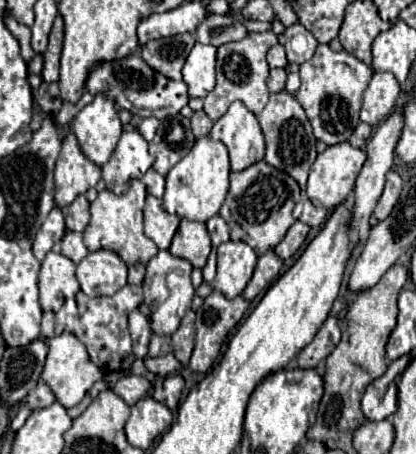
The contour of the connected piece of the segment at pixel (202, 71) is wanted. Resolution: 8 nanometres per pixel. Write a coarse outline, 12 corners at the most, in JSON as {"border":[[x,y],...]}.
{"border":[[195,44],[183,66],[191,98],[215,88],[215,46]]}

